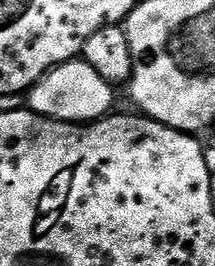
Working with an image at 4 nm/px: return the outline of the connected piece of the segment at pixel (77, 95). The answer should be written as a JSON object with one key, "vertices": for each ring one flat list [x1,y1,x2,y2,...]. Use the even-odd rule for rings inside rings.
{"vertices":[[82,59,66,61,64,65,58,65,55,69,49,70,36,85,26,94,25,105,31,112,47,117,50,121,66,121,68,123,90,123,100,121,101,118,108,116,115,105,115,93,111,82,101,79,93,67]]}

